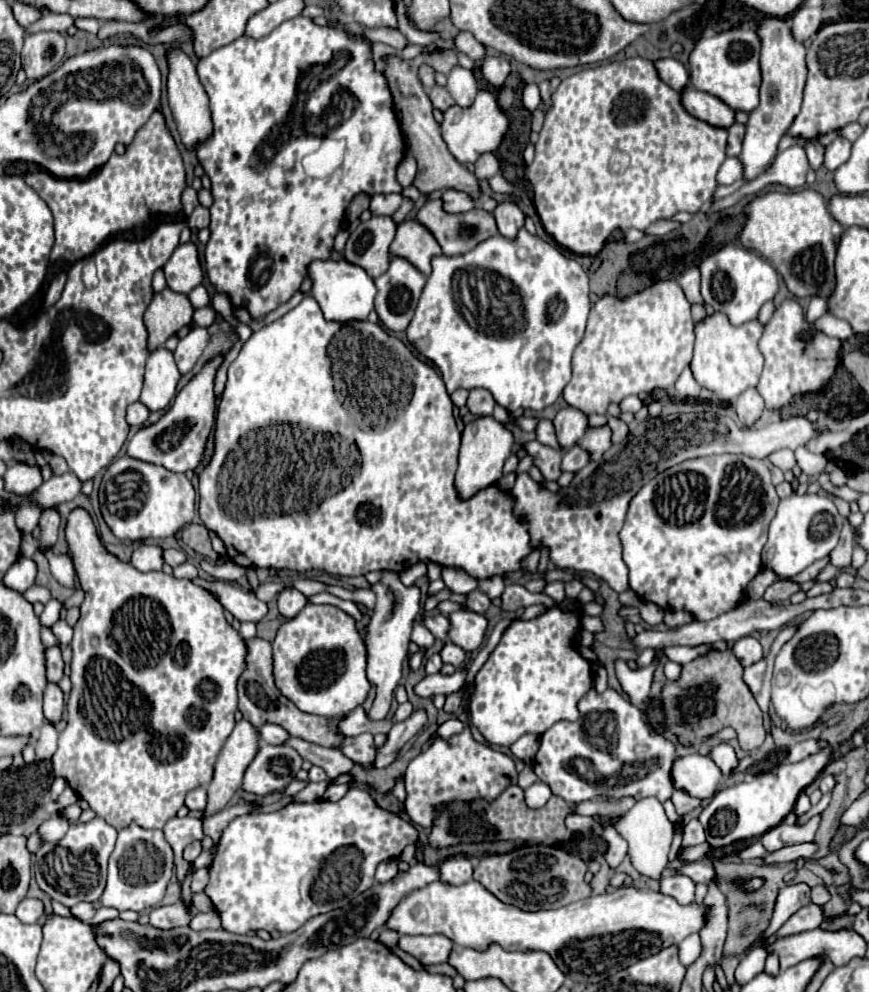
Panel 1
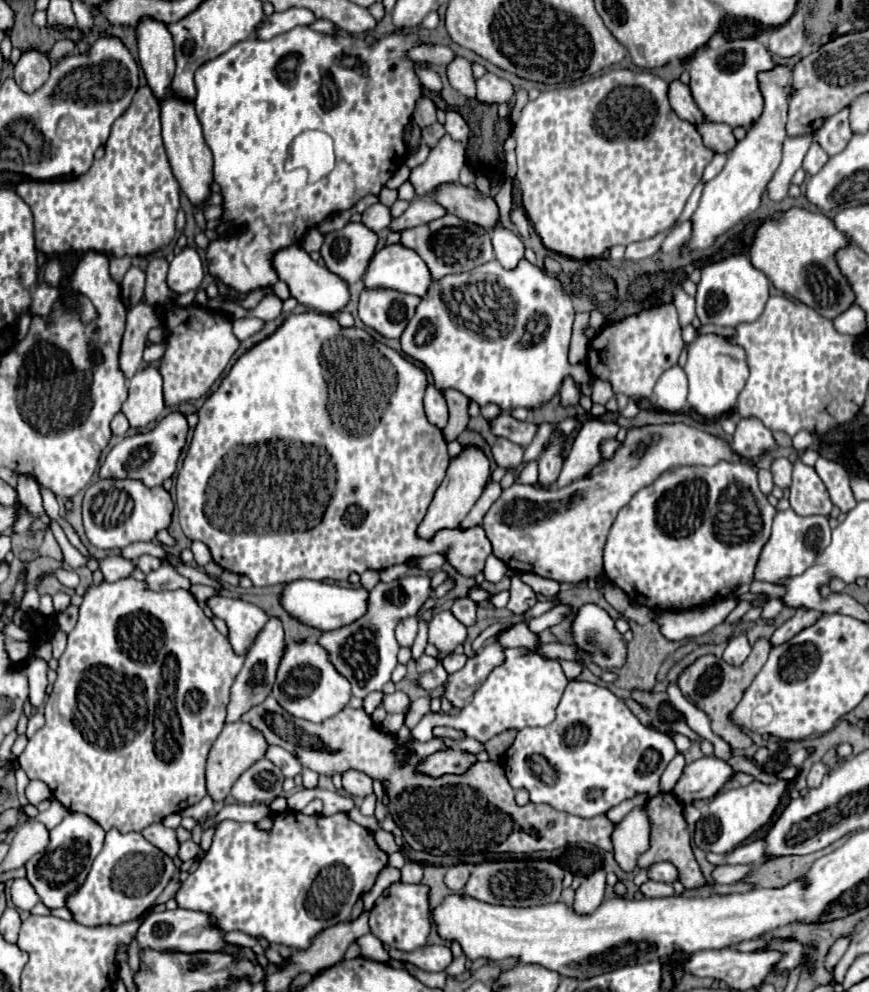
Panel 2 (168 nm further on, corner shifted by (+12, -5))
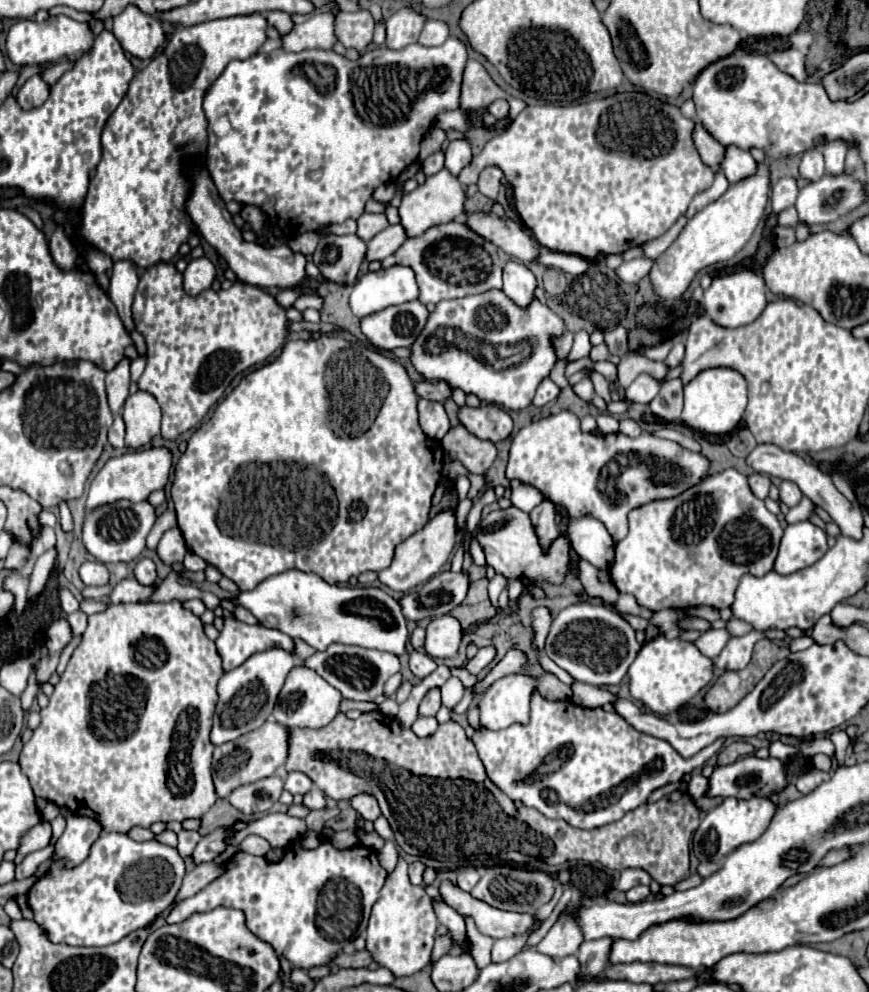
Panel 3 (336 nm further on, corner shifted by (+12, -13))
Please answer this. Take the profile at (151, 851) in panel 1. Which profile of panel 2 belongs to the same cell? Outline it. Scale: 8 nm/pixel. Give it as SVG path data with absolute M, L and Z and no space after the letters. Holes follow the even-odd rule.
M109 830L103 850L93 860L85 882L75 894L67 896L65 908L73 914L73 920L83 926L121 924L125 920L133 920L155 902L155 898L171 882L175 870L173 858L145 840L139 832L121 834L117 830Z

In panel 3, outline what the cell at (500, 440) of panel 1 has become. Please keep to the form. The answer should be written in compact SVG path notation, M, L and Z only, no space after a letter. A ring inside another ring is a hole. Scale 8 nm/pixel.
M441 510L419 532L415 532L411 538L407 538L403 544L395 548L395 558L389 568L379 572L379 580L395 592L409 592L417 584L425 584L447 562L455 546L455 538L457 538L457 516L453 510Z

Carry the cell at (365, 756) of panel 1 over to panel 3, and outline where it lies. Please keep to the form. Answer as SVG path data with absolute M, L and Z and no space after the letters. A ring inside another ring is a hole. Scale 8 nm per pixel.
M357 794L357 796L353 796L353 798L351 798L351 806L353 806L365 820L371 820L371 822L381 814L381 810L379 810L379 806L377 806L377 800L375 800L371 794Z

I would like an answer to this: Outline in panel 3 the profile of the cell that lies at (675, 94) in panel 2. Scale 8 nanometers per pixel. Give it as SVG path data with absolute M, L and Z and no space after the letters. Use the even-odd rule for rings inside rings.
M693 118L695 128L693 128L693 142L703 158L705 164L709 164L715 172L719 172L719 162L725 154L725 146L717 144L717 140L713 140L713 136L709 136L709 132L705 132L705 128L701 128L701 122L697 118Z

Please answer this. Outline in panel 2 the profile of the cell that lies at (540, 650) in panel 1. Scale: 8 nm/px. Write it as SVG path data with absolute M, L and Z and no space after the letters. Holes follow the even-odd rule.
M509 648L509 652L505 652L505 664L489 674L489 678L475 692L471 704L467 704L455 716L442 712L427 713L411 730L411 736L415 740L426 742L431 740L433 728L441 726L463 730L469 738L475 738L485 744L489 738L503 730L551 724L557 700L561 698L561 692L565 690L567 682L569 680L563 674L559 662L543 660L541 656L525 656L525 648Z

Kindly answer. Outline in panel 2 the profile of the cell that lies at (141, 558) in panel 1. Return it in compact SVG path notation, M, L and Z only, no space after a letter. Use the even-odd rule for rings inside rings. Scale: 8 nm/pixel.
M107 556L99 560L99 570L103 572L103 580L117 582L121 578L127 578L133 572L133 562L123 556Z

